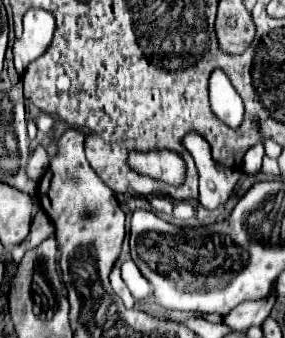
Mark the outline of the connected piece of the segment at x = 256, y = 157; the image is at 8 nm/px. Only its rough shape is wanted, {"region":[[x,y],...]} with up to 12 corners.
{"region":[[261,144],[251,146],[243,156],[247,174],[261,170],[265,156]]}

